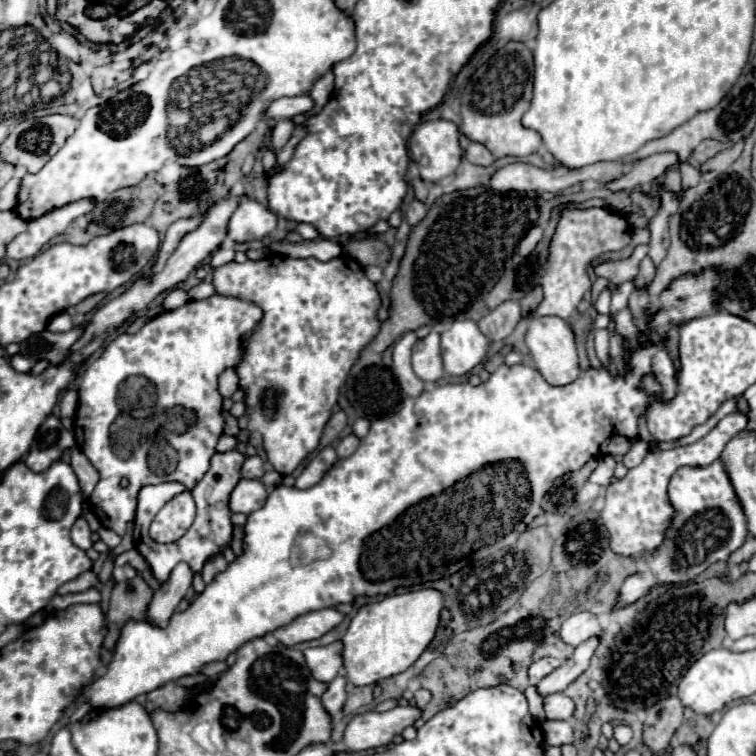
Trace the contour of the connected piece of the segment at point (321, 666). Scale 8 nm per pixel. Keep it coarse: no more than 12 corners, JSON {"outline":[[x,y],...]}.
{"outline":[[341,641],[303,651],[313,677],[329,683],[343,665]]}

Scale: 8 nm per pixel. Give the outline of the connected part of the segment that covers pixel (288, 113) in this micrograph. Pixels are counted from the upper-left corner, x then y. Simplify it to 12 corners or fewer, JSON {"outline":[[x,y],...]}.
{"outline":[[309,95],[283,97],[271,103],[267,117],[291,119],[315,107]]}

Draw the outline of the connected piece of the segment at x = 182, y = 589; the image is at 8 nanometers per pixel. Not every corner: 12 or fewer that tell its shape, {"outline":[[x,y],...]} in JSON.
{"outline":[[179,563],[155,593],[147,619],[165,627],[193,581]]}

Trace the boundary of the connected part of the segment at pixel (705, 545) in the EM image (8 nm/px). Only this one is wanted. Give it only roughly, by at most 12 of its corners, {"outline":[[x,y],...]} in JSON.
{"outline":[[719,459],[677,469],[677,515],[647,571],[625,579],[625,607],[657,583],[687,583],[747,537]]}

